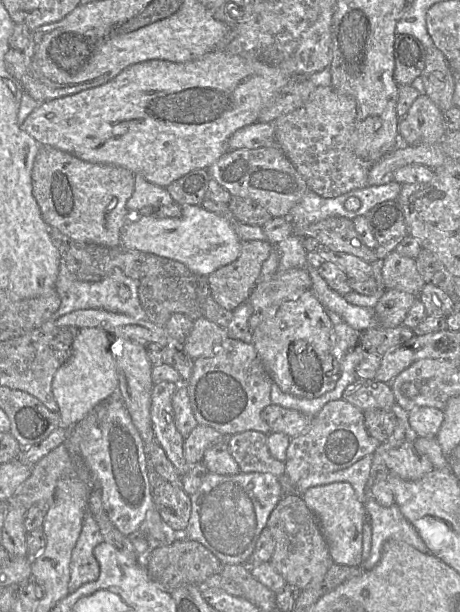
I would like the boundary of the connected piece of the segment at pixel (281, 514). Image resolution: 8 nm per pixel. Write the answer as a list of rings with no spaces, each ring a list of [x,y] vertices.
[[[284,495],[270,514],[266,527],[275,541],[275,549],[269,562],[286,583],[301,591],[319,585],[334,562],[318,520],[306,506],[302,495]]]

